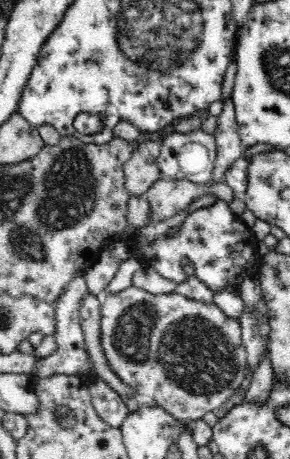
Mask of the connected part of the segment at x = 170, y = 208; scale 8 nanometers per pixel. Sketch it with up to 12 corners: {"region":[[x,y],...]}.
{"region":[[160,177],[145,195],[145,224],[166,221],[204,195],[227,203],[224,180],[194,184]]}

